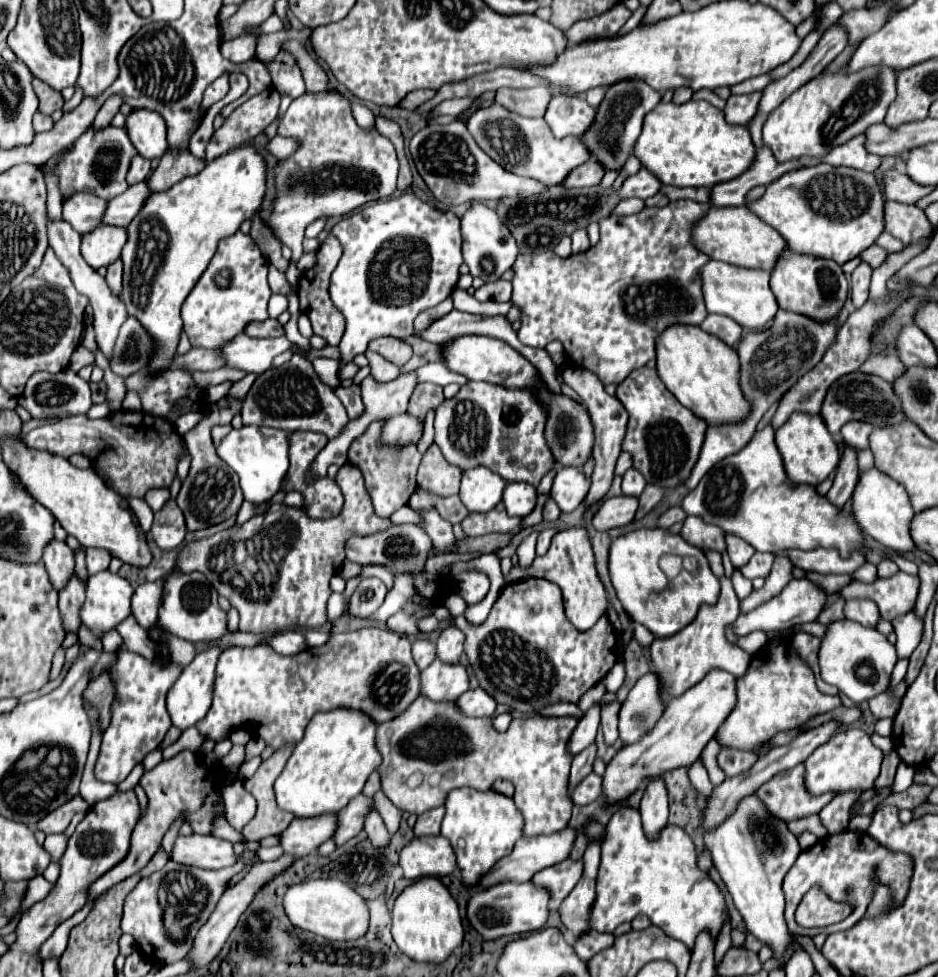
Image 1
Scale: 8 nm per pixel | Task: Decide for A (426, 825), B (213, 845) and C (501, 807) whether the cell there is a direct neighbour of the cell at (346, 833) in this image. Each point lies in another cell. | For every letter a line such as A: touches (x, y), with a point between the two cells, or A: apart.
A: apart
B: apart
C: apart

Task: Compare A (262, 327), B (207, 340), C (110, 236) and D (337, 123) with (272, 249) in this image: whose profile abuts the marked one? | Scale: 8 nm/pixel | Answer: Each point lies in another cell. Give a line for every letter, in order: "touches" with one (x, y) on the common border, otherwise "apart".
A: apart
B: touches (259, 248)
C: apart
D: touches (271, 233)

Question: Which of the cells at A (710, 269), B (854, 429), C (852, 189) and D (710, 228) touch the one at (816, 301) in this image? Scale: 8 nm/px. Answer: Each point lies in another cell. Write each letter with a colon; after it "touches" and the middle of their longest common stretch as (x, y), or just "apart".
A: touches (772, 291)
B: apart
C: touches (815, 256)
D: touches (776, 259)

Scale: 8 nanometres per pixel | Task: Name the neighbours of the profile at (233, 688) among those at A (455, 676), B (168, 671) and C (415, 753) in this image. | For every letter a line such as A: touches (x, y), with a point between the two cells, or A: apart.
A: touches (420, 681)
B: apart
C: touches (401, 712)

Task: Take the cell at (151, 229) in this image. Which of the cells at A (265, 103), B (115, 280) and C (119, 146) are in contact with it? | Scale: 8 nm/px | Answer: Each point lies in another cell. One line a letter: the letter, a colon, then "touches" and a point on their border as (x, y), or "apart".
A: touches (226, 151)
B: touches (122, 277)
C: apart

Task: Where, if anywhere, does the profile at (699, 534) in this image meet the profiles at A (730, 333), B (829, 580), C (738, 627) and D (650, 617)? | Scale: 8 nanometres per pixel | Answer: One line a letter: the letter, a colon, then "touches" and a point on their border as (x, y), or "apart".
A: apart
B: apart
C: apart
D: touches (691, 543)

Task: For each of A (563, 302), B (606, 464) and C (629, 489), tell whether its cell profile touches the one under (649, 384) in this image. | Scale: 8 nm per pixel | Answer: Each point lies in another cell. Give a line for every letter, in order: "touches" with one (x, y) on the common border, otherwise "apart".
A: touches (630, 373)
B: touches (627, 420)
C: touches (640, 473)

